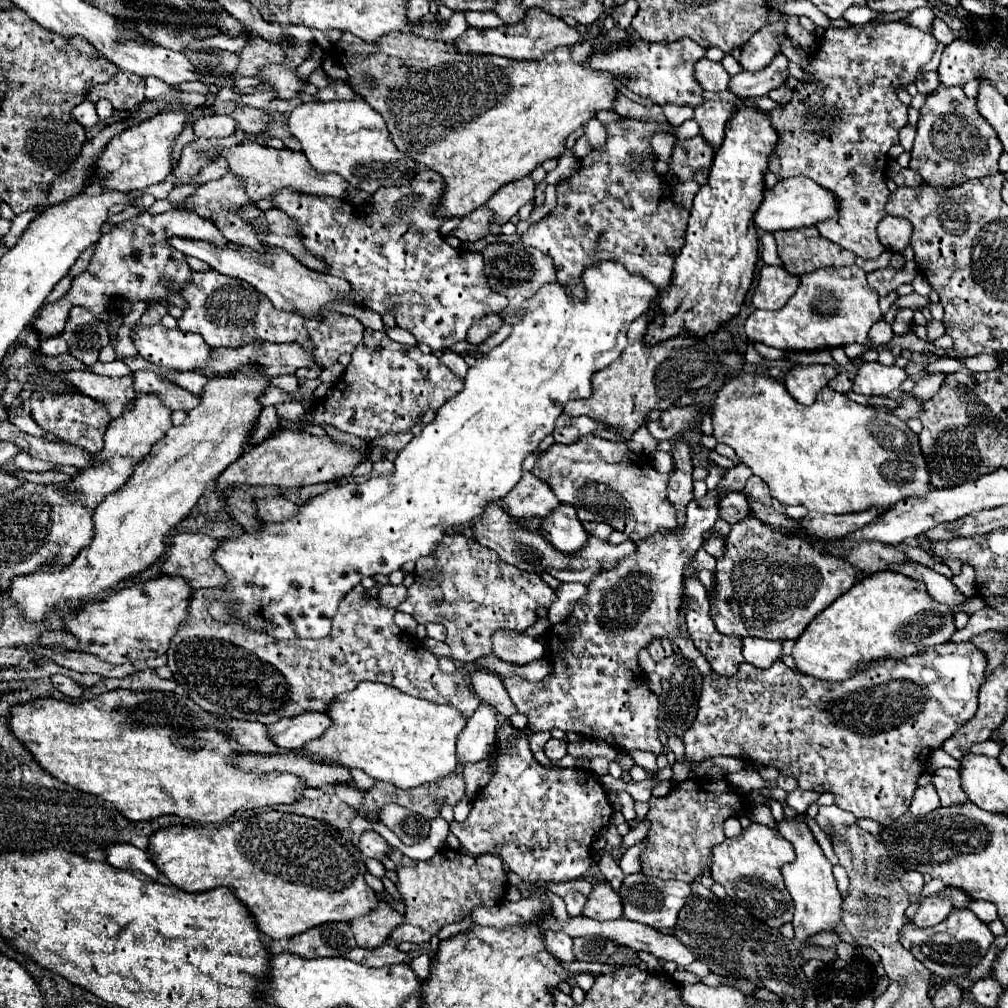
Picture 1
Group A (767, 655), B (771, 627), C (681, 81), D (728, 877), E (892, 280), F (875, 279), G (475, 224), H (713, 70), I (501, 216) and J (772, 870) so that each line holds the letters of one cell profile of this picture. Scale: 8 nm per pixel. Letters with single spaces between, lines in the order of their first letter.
A
B
C
D J
E F
G
H
I

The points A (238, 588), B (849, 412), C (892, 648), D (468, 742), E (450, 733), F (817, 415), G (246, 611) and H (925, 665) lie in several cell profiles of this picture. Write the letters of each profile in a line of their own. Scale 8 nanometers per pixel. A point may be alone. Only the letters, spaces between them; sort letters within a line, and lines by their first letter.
A G
B F
C
D
E
H

